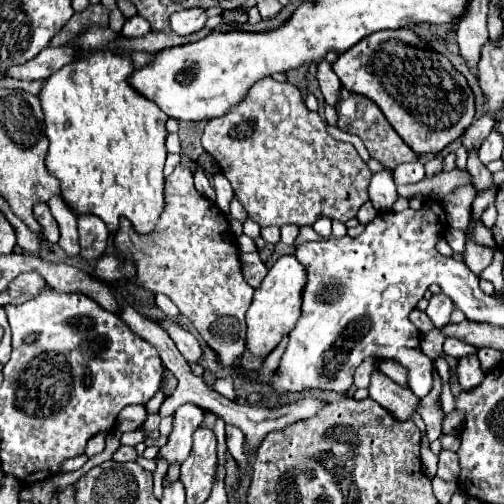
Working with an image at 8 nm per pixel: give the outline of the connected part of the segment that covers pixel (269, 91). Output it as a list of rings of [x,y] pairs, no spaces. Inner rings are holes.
[[[272,78],[256,82],[240,104],[232,106],[224,116],[208,120],[202,134],[202,146],[222,168],[222,174],[232,184],[248,216],[262,228],[284,224],[304,226],[320,216],[346,222],[356,218],[356,212],[368,200],[368,184],[372,178],[368,164],[358,156],[352,144],[338,142],[326,132],[318,112],[310,112],[304,106],[300,90],[292,84],[280,84]]]

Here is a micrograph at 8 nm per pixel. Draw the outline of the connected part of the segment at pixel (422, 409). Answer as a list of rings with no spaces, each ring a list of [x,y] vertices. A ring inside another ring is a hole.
[[[432,370],[432,378],[434,378],[434,386],[432,390],[420,400],[416,412],[422,416],[424,424],[426,424],[426,436],[430,442],[438,440],[438,436],[442,434],[442,404],[440,404],[440,394],[442,394],[442,378],[436,370]]]

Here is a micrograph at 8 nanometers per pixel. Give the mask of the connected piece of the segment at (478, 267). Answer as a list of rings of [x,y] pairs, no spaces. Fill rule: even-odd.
[[[470,214],[470,226],[466,228],[466,250],[462,252],[462,260],[464,260],[464,264],[478,276],[478,274],[488,266],[488,262],[492,262],[492,252],[494,252],[494,250],[476,244],[476,242],[470,238],[470,228],[472,228],[472,214]]]

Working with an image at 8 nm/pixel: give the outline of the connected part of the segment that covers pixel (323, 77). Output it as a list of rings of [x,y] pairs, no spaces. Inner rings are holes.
[[[320,62],[318,64],[318,74],[316,74],[318,82],[320,82],[320,90],[322,90],[322,96],[324,100],[330,104],[330,106],[336,106],[338,102],[338,92],[340,92],[340,80],[338,76],[334,74],[332,66],[328,62]]]

